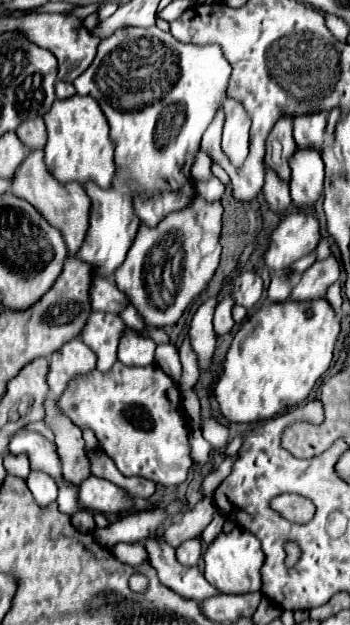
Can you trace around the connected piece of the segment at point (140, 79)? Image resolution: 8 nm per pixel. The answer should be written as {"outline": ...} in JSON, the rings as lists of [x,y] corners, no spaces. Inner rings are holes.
{"outline":[[[122,27],[120,31],[114,31],[110,37],[106,37],[104,41],[100,41],[94,63],[84,71],[84,75],[80,75],[78,79],[72,81],[72,85],[76,87],[76,93],[78,93],[78,95],[90,95],[90,97],[94,97],[94,99],[100,103],[100,107],[102,107],[102,111],[104,111],[104,115],[106,115],[106,119],[108,119],[108,123],[110,123],[110,137],[112,137],[112,141],[116,143],[116,155],[118,155],[118,159],[120,159],[120,161],[116,161],[116,163],[118,163],[118,177],[114,179],[114,187],[112,187],[110,191],[104,193],[104,191],[98,189],[94,183],[86,183],[86,185],[84,185],[86,193],[88,193],[90,199],[92,199],[92,209],[90,209],[90,231],[88,231],[86,241],[84,241],[84,245],[82,245],[82,249],[78,251],[76,257],[82,259],[82,261],[86,261],[86,263],[90,263],[90,265],[94,267],[96,275],[110,277],[110,275],[114,273],[114,269],[122,265],[122,261],[124,261],[124,257],[126,257],[126,253],[128,253],[128,249],[130,249],[130,245],[132,245],[132,241],[134,241],[134,235],[136,235],[138,225],[140,225],[138,217],[136,217],[134,211],[132,211],[132,197],[134,197],[134,193],[140,195],[140,197],[148,197],[148,195],[154,193],[154,191],[178,191],[184,183],[190,181],[190,167],[192,167],[192,163],[194,163],[196,151],[200,149],[202,133],[206,131],[206,127],[208,127],[210,121],[214,119],[214,113],[218,111],[218,103],[224,105],[224,109],[226,109],[226,103],[228,103],[228,97],[226,97],[228,77],[230,77],[230,63],[224,59],[224,55],[222,55],[222,51],[220,51],[218,45],[194,45],[194,43],[182,43],[182,41],[174,39],[170,33],[160,31],[158,27],[148,27],[148,29],[144,29],[144,27]],[[162,75],[166,75],[166,77],[172,75],[172,87],[170,87],[168,91],[162,91],[162,87],[160,87],[158,81],[156,81],[156,77],[160,79]]]}

